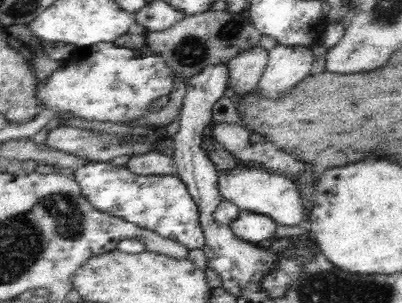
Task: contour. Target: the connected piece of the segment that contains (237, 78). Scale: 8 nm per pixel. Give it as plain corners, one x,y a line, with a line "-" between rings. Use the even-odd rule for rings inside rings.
256,44
254,48
228,60
227,96
230,96
231,100
235,101
236,96
246,96
248,92
255,90
268,57
269,52

